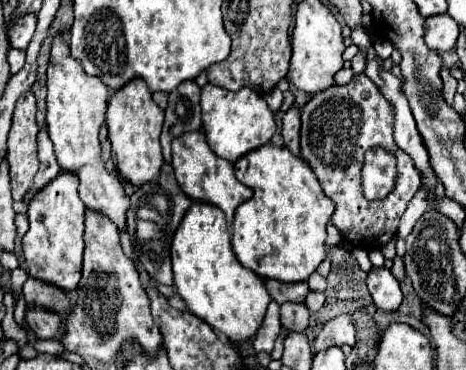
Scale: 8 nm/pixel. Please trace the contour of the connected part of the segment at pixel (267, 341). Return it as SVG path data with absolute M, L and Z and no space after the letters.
M275 301L269 303L267 307L267 313L265 313L265 319L253 339L253 347L255 351L271 351L273 349L273 341L275 337L279 335L279 329L281 329L281 321L279 321L279 305Z

